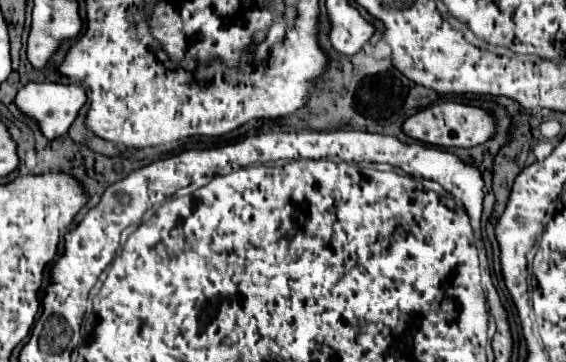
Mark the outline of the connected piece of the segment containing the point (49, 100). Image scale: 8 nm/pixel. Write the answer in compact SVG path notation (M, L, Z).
M28 83L16 95L16 105L20 107L20 111L26 113L28 117L36 119L42 133L48 139L64 135L70 129L70 125L74 123L74 119L76 119L78 111L84 107L84 103L86 103L84 87L72 85L72 83Z

